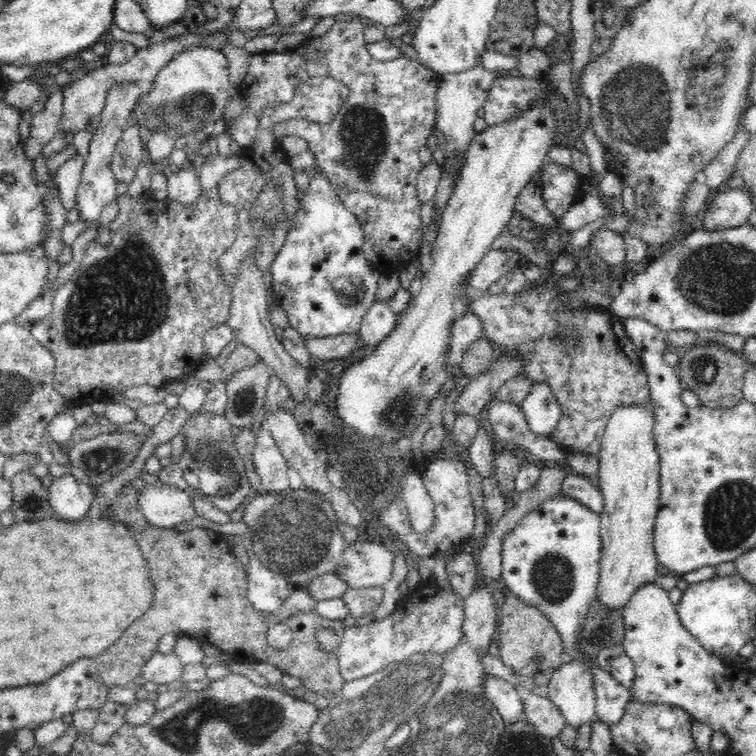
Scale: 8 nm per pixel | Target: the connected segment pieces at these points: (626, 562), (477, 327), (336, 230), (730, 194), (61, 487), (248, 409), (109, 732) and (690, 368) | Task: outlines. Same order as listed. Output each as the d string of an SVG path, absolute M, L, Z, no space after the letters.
M622 405L616 409L608 422L602 437L599 452L599 467L594 478L601 490L604 510L601 518L602 552L600 576L597 588L598 601L608 609L622 609L634 591L642 585L653 583L660 572L654 544L654 526L659 510L660 453L654 440L654 409L646 405Z
M470 310L452 324L452 338L450 338L450 349L447 356L447 364L451 370L457 370L463 362L470 344L476 342L481 335L481 320Z
M316 169L309 178L309 187L304 192L304 198L302 200L300 199L298 215L296 216L296 219L291 222L292 228L287 235L287 240L284 242L283 248L271 265L271 273L274 279L272 283L273 296L276 299L277 304L286 311L291 327L295 328L302 337L329 337L342 334L354 334L359 330L366 311L374 303L378 302L375 294L378 290L378 280L381 273L374 271L372 267L370 267L370 263L366 261L366 257L364 257L365 235L362 225L358 223L358 218L356 219L356 216L350 213L344 206L344 203L339 199L339 196L334 190L334 187L330 184L326 173L322 169Z
M748 188L719 189L706 207L704 230L712 232L740 228L748 223L754 209Z
M71 474L54 477L47 491L50 508L57 518L66 522L76 522L84 518L96 496L88 485L82 483L82 480L78 482Z
M264 361L234 373L227 380L224 415L231 426L250 427L260 415L274 372Z
M107 701L99 710L99 716L91 737L99 744L110 742L110 738L122 728L126 722L126 714L130 706Z
M701 343L682 349L680 364L676 371L683 390L692 390L697 394L700 405L708 408L732 408L745 400L743 395L745 372L752 366L754 365L749 363L741 353Z

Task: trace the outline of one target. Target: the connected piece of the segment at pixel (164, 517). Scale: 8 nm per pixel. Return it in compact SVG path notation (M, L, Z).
M160 479L149 480L140 490L138 507L147 522L160 528L174 528L197 516L193 498Z

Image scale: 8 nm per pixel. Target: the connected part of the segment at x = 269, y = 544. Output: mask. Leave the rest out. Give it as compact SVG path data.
M310 489L283 491L254 491L253 499L244 504L243 518L247 532L240 536L249 557L246 569L247 597L252 606L262 614L278 611L281 604L294 590L304 590L310 579L334 572L338 566L337 554L345 550L347 544L338 530L337 516L331 502L320 491Z

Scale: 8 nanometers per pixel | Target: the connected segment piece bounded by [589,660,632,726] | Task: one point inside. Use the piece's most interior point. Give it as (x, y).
(612, 697)

